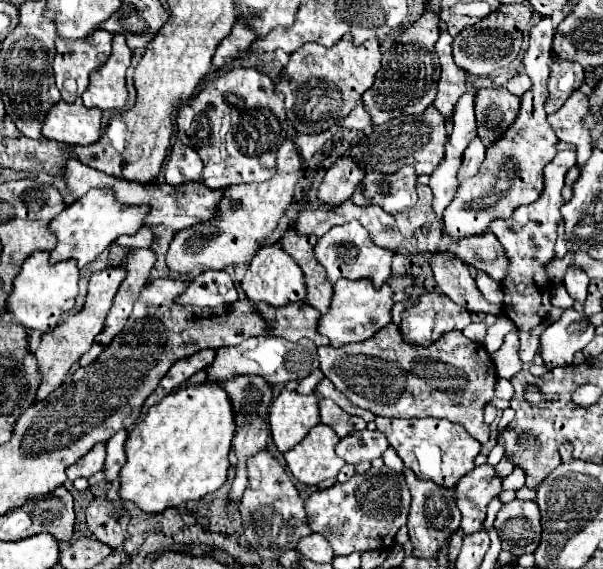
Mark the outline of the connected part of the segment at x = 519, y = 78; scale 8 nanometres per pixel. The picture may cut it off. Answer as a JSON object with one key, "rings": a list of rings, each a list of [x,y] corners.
{"rings":[[[516,75],[514,79],[510,79],[507,82],[506,88],[514,95],[520,97],[520,95],[524,95],[528,89],[530,89],[530,79],[528,79],[528,75]]]}

